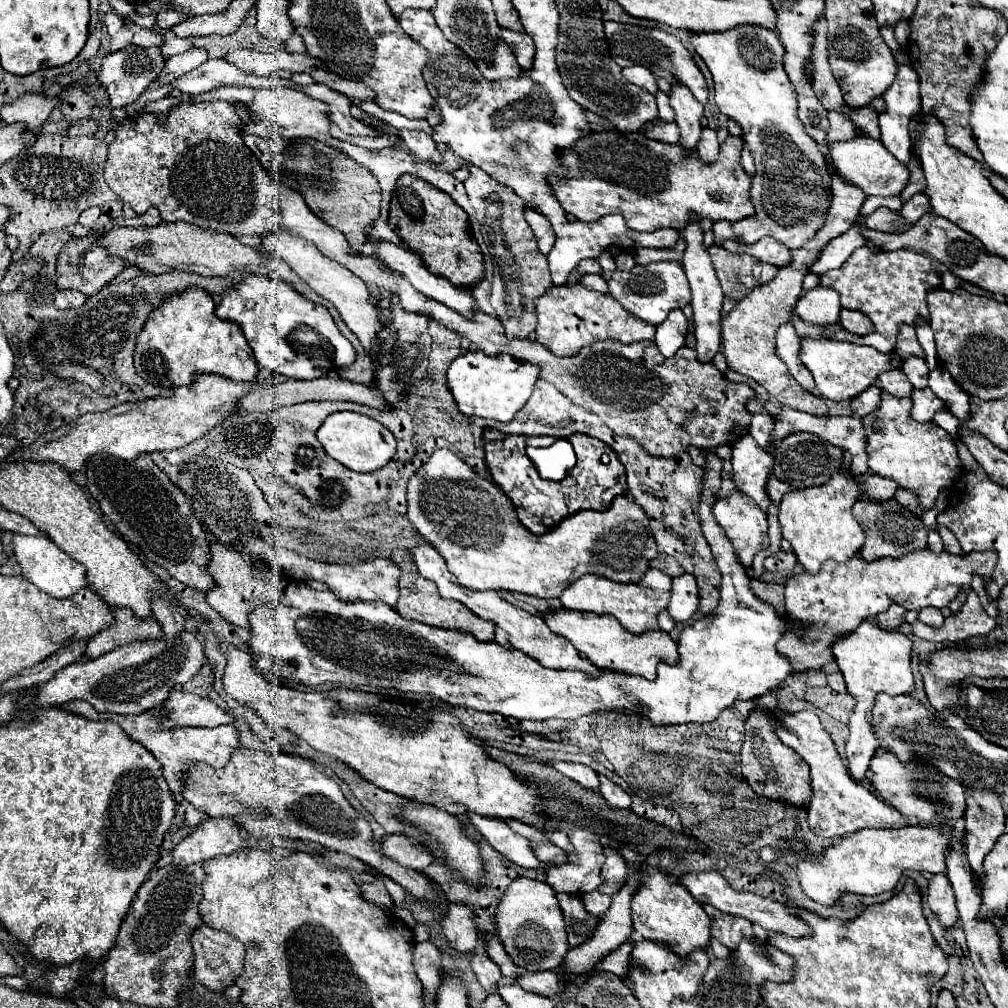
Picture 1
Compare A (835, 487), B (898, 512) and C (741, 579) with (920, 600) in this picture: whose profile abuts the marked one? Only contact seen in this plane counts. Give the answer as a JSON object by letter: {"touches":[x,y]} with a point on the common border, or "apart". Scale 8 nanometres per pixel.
{"A":{"touches":[832,560]},"B":{"touches":[889,556]},"C":{"touches":[780,639]}}

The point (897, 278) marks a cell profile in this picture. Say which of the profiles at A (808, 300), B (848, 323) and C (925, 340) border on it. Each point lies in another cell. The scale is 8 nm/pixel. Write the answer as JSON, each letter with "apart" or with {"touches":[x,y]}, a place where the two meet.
{"A":{"touches":[835,291]},"B":{"touches":[865,315]},"C":{"touches":[923,319]}}

